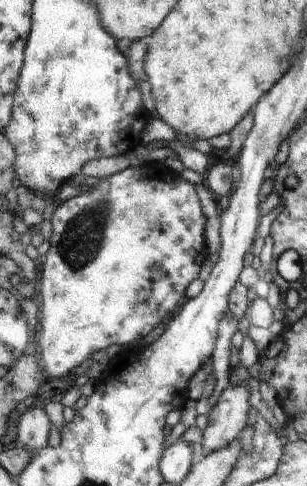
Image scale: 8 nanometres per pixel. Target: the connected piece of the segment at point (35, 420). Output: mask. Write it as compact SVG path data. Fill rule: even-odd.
M43 407L27 410L17 426L16 445L27 446L29 450L46 448L49 446L52 427L52 422Z

